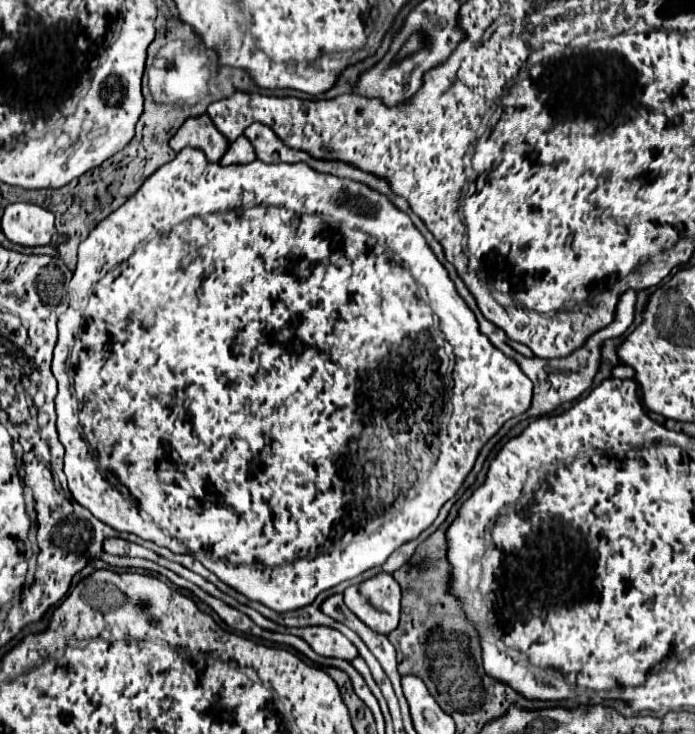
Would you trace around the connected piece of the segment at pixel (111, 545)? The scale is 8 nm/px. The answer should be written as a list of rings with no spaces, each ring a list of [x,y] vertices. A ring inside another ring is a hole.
[[[106,539],[104,541],[104,551],[110,555],[124,557],[124,555],[128,555],[128,547],[130,547],[130,543],[124,539]]]

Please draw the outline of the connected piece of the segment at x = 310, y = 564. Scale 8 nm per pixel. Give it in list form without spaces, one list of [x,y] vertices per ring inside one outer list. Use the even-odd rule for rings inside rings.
[[[186,147],[182,149],[170,163],[164,163],[142,183],[142,187],[126,199],[122,207],[112,211],[90,235],[80,243],[78,247],[78,265],[72,275],[72,279],[66,286],[66,295],[70,297],[70,307],[58,319],[58,340],[53,351],[52,373],[57,381],[58,393],[56,395],[56,427],[62,445],[66,447],[66,457],[64,457],[64,473],[68,477],[68,489],[72,497],[86,507],[96,519],[102,523],[110,525],[116,531],[126,531],[134,533],[146,541],[152,541],[160,547],[168,547],[172,553],[186,553],[192,555],[196,561],[200,561],[208,571],[212,571],[220,581],[236,589],[238,593],[246,595],[252,601],[258,601],[278,613],[286,611],[296,611],[300,607],[310,605],[318,593],[346,581],[352,577],[362,575],[364,571],[378,567],[404,543],[416,539],[424,529],[428,529],[434,519],[438,517],[440,507],[449,499],[456,495],[456,491],[462,487],[466,481],[468,473],[472,471],[476,457],[480,449],[488,443],[490,437],[494,437],[500,427],[522,413],[530,409],[532,403],[532,381],[522,373],[518,363],[510,357],[506,357],[500,349],[496,349],[490,339],[480,331],[478,321],[470,307],[464,303],[464,299],[458,295],[452,279],[448,277],[448,271],[444,265],[436,259],[434,251],[430,245],[424,241],[422,233],[414,227],[410,217],[392,207],[392,201],[386,199],[386,195],[366,187],[364,183],[352,181],[352,179],[342,179],[336,175],[328,173],[318,173],[306,163],[280,163],[280,165],[266,165],[266,163],[244,163],[244,165],[234,165],[234,167],[222,167],[220,163],[210,163],[202,151]],[[108,273],[112,273],[112,283],[100,283]],[[438,317],[438,329],[440,331],[430,331],[434,325],[434,319]],[[444,343],[452,347],[452,357],[444,351]]]

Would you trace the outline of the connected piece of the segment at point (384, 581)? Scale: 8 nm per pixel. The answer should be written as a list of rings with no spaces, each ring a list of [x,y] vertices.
[[[388,573],[352,585],[344,591],[344,603],[370,629],[388,635],[400,619],[400,587]]]

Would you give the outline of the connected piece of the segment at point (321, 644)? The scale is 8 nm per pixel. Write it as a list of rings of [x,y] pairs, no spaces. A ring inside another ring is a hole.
[[[296,627],[290,633],[302,637],[318,655],[338,657],[352,661],[358,657],[358,649],[336,629],[330,627]]]

